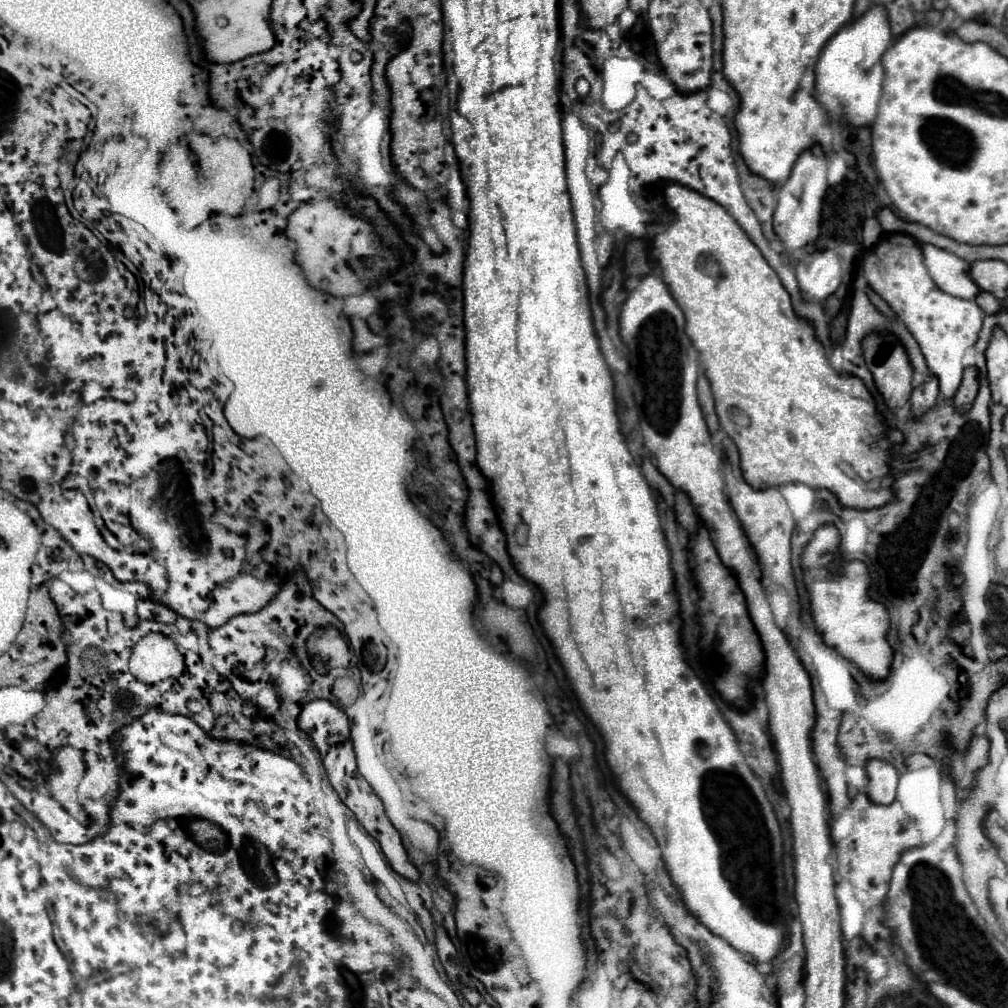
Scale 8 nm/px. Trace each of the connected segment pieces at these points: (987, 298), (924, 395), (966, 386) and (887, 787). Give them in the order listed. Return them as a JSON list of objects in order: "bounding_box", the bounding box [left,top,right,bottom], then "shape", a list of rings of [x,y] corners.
[{"bounding_box":[976,292,1000,314],"shape":[[[980,292],[976,296],[976,304],[984,310],[984,314],[996,314],[1000,310],[1000,302],[994,296],[990,296],[988,292]]]},{"bounding_box":[910,376,938,418],"shape":[[[932,376],[930,382],[914,388],[912,396],[910,396],[910,404],[912,404],[912,414],[914,418],[920,418],[922,414],[926,414],[930,408],[934,408],[938,404],[938,380]]]},{"bounding_box":[954,368,978,412],"shape":[[[966,368],[964,370],[964,378],[962,384],[954,396],[954,408],[958,408],[958,412],[966,412],[966,408],[970,408],[970,404],[974,402],[978,394],[978,374],[976,368]]]},{"bounding_box":[866,760,898,804],"shape":[[[868,760],[866,762],[866,794],[874,804],[892,804],[896,798],[898,772],[884,760]]]}]

